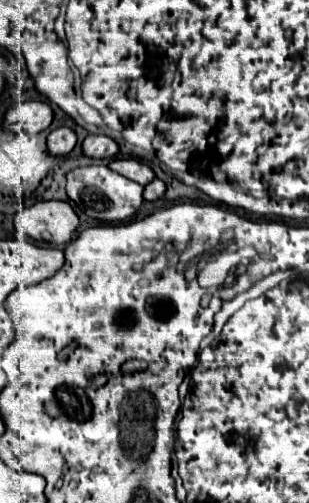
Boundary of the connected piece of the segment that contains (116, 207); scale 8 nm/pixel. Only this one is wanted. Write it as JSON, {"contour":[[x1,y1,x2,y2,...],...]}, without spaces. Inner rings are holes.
{"contour":[[86,165,86,167,76,167,68,171,66,175,66,195,76,203,76,207,86,213,92,219,98,221,124,221,130,219,140,205,144,203,142,199,142,185,136,185,134,181,128,181,126,177,120,177,106,165]]}

